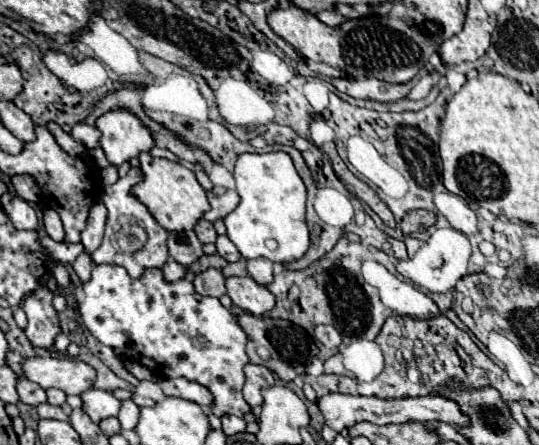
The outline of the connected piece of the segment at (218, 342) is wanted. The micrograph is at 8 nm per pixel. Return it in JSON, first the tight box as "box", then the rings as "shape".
{"box":[78,264,250,416],"shape":[[[110,264],[94,266],[92,280],[82,286],[78,310],[86,330],[98,342],[110,346],[118,358],[134,362],[140,360],[140,364],[146,366],[156,378],[188,378],[200,382],[202,386],[208,386],[208,390],[212,390],[212,396],[216,398],[216,406],[212,406],[212,412],[216,416],[224,414],[242,416],[250,412],[250,406],[242,396],[244,386],[242,368],[248,364],[248,356],[244,350],[246,334],[240,328],[236,316],[232,316],[232,312],[226,310],[218,298],[196,294],[192,282],[188,280],[166,282],[164,276],[160,274],[160,268],[148,268],[142,274],[142,278],[134,280],[120,266]]]}

